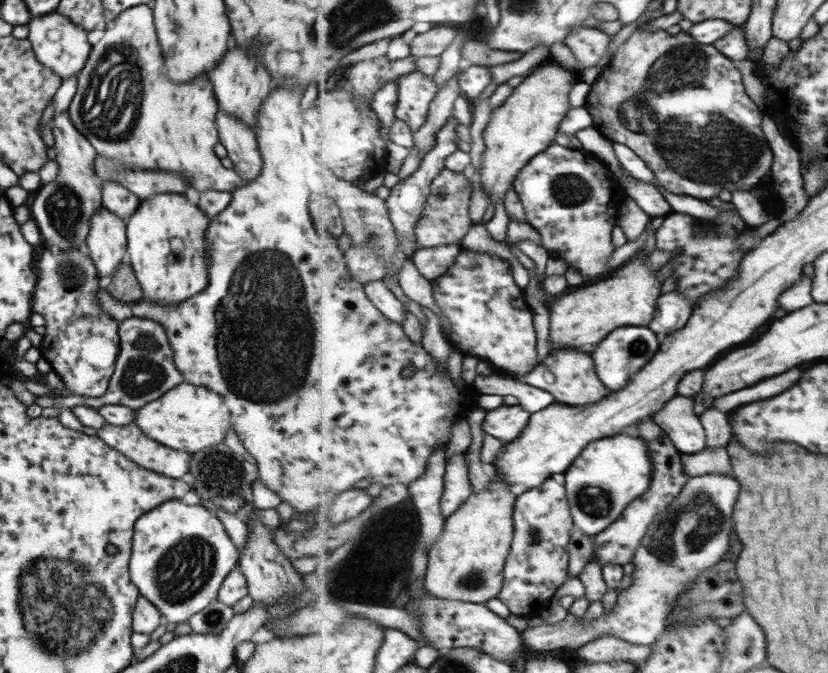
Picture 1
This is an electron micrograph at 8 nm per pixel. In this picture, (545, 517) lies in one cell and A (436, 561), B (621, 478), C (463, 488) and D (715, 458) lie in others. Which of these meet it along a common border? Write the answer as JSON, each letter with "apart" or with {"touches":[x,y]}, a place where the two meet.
{"A":{"touches":[511,544]},"B":{"touches":[570,506]},"C":"apart","D":"apart"}

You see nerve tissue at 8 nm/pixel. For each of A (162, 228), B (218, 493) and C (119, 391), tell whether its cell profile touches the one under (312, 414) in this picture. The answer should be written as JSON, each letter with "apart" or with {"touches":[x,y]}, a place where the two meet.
{"A":{"touches":[199,290]},"B":{"touches":[256,472]},"C":{"touches":[165,338]}}

